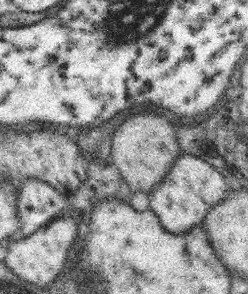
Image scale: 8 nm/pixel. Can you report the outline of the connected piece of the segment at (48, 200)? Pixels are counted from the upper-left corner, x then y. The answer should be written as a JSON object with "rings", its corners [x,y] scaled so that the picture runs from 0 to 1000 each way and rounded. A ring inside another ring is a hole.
{"rings":[[[109,609],[69,670],[69,724],[85,759],[85,806],[125,806],[238,724],[278,724],[286,684],[270,663],[246,663],[198,622],[157,609]]]}

